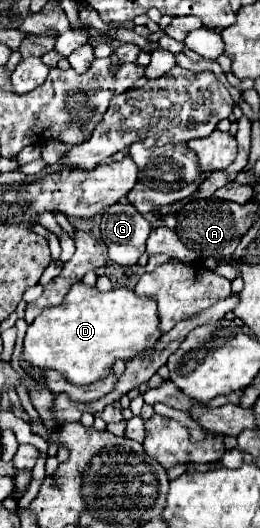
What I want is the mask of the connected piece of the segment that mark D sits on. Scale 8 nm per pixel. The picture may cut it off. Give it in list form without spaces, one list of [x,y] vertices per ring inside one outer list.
[[[76,283],[62,305],[44,309],[24,337],[22,357],[32,367],[54,369],[72,385],[90,385],[112,369],[116,359],[132,359],[160,337],[158,311],[154,299],[138,297],[130,289],[100,293],[96,287]]]

